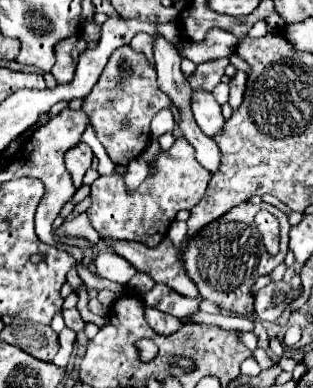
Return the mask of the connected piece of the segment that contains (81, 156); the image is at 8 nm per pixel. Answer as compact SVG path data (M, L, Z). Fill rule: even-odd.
M80 142L78 146L74 146L74 148L70 148L70 150L66 152L64 162L66 162L66 168L68 168L68 172L70 172L76 190L82 186L82 176L84 176L84 172L90 168L92 158L94 158L94 154L92 154L90 146L84 144L84 142Z

